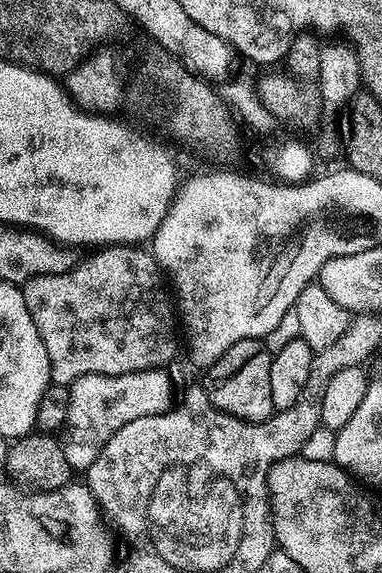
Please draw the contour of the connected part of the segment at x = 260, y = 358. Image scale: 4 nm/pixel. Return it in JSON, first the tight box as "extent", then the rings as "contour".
{"extent":[203,339,275,423],"contour":[[[244,339],[223,357],[219,357],[204,372],[203,386],[205,392],[211,397],[211,401],[221,411],[234,415],[240,419],[246,419],[249,423],[261,423],[270,419],[275,414],[275,408],[271,401],[271,352],[265,348],[260,339]]]}

